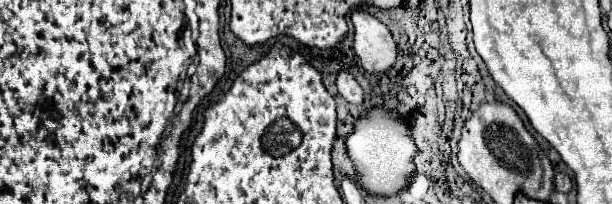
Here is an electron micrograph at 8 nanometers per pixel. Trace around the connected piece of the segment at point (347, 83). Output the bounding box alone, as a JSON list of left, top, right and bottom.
[337,72,363,104]

